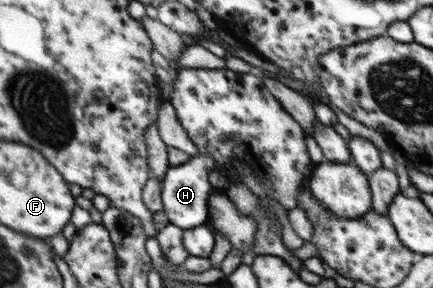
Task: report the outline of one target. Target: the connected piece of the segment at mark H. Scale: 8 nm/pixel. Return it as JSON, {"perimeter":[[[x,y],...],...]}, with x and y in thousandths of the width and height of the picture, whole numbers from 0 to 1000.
{"perimeter":[[[485,535],[443,542],[423,569],[390,576],[374,622],[372,691],[376,736],[386,747],[393,778],[418,788],[423,799],[476,778],[480,691],[487,667],[494,663],[480,632],[480,611],[497,580],[497,552]]]}

